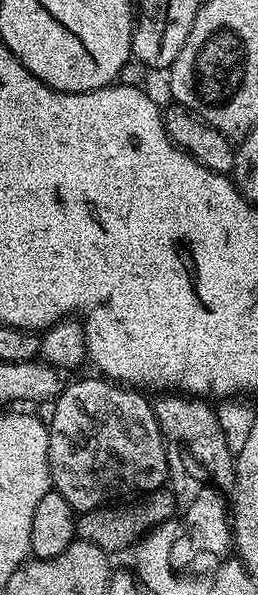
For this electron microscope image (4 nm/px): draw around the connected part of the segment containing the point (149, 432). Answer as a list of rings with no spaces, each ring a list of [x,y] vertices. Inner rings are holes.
[[[101,376],[81,378],[64,387],[53,406],[49,427],[49,476],[52,489],[58,490],[75,512],[93,510],[97,506],[124,499],[146,490],[159,490],[170,477],[165,455],[165,437],[159,432],[150,399],[140,389],[110,382]]]

